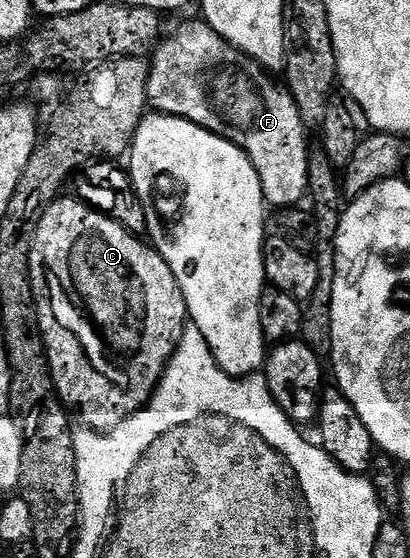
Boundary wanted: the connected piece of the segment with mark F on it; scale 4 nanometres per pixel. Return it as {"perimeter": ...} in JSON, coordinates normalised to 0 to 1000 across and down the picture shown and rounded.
{"perimeter":[[[480,36],[483,39],[454,39],[424,63],[398,66],[388,73],[380,88],[371,97],[371,109],[366,111],[366,134],[361,136],[361,172],[356,174],[359,185],[383,203],[417,204],[432,211],[454,211],[468,222],[478,222],[488,229],[498,229],[507,237],[517,237],[527,244],[537,244],[546,251],[556,251],[566,258],[576,258],[605,280],[605,287],[615,287],[615,294],[624,301],[624,308],[634,315],[634,330],[639,332],[639,349],[649,353],[651,364],[661,371],[678,369],[676,373],[717,373],[729,367],[727,362],[749,353],[749,333],[754,330],[754,287],[759,271],[746,269],[746,240],[751,229],[739,224],[732,201],[722,194],[717,176],[698,159],[695,152],[666,147],[661,134],[641,125],[629,113],[617,111],[602,97],[588,97],[585,91],[566,79],[556,79],[549,72],[515,50],[500,36]]]}

